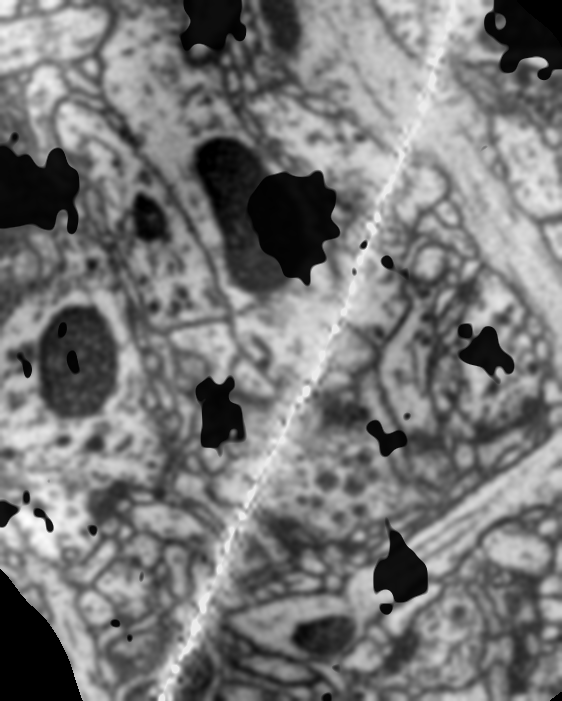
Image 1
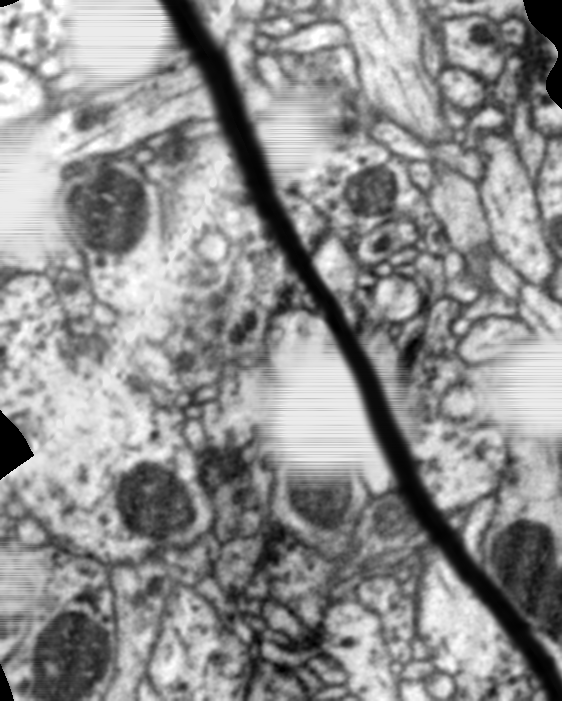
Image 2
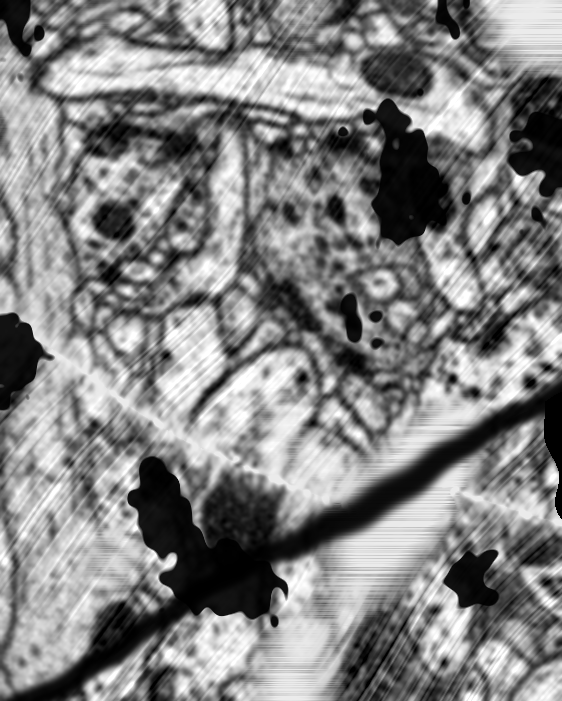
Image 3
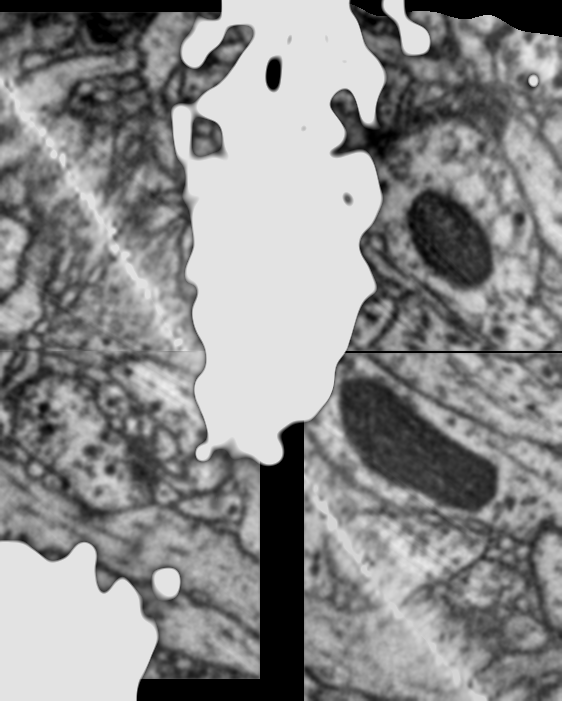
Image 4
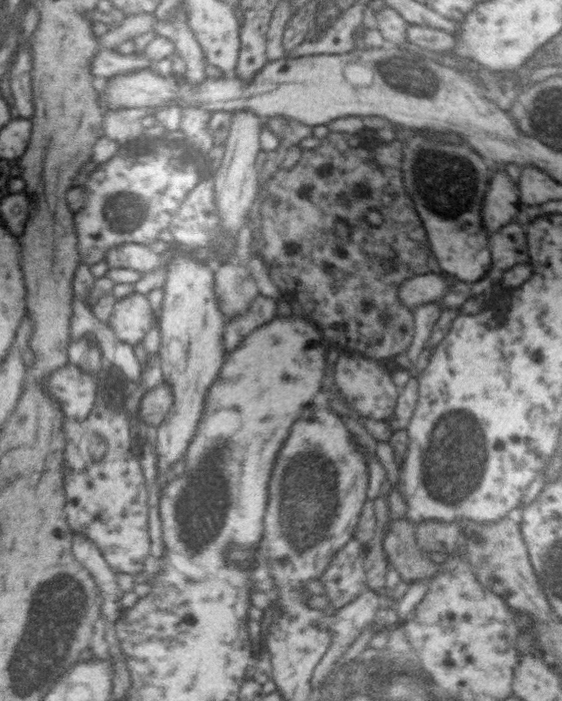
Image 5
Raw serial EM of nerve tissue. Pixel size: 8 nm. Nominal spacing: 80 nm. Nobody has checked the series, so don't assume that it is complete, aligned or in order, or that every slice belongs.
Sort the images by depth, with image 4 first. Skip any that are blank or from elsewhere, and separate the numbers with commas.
4, 1, 3, 5, 2

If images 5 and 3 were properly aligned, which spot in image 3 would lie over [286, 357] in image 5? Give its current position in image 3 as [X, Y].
[284, 374]

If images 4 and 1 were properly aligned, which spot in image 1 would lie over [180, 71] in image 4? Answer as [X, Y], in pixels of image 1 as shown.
[148, 619]

